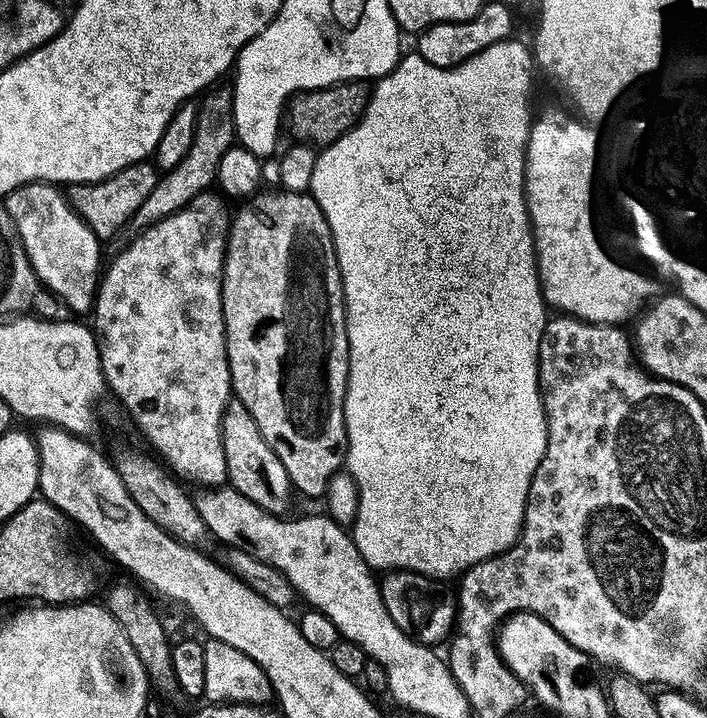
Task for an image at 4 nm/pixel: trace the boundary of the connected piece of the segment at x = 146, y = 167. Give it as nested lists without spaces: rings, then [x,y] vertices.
[[[155,163],[136,164],[133,168],[122,170],[117,176],[103,180],[100,184],[75,185],[70,192],[70,203],[72,209],[92,227],[96,237],[101,242],[108,242],[129,227],[135,214],[142,209],[142,204],[153,194],[161,177]]]

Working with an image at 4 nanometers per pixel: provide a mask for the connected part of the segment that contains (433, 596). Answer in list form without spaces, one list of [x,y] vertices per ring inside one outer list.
[[[390,572],[383,577],[380,594],[390,612],[390,618],[413,640],[437,646],[453,635],[458,624],[458,600],[455,595],[447,596],[435,579],[420,576],[416,572]]]

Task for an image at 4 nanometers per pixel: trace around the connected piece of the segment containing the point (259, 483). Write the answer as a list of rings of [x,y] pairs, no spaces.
[[[239,402],[229,403],[224,411],[222,442],[226,450],[228,484],[238,494],[242,494],[242,498],[250,498],[254,506],[266,510],[272,516],[283,517],[288,508],[288,494],[294,490],[288,471],[282,462],[278,462],[278,454],[266,446],[266,438],[262,438],[262,430],[258,430],[258,422],[254,422],[250,410],[246,410],[246,406]]]

